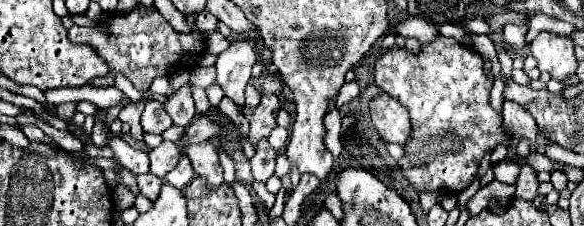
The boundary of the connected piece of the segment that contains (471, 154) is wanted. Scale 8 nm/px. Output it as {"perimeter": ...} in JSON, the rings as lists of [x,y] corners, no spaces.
{"perimeter":[[[436,37],[432,43],[422,45],[420,55],[412,55],[406,49],[388,49],[382,53],[374,67],[376,85],[390,93],[394,99],[398,99],[408,111],[412,121],[412,133],[414,137],[434,137],[434,145],[438,145],[438,153],[430,157],[430,161],[422,161],[422,165],[414,165],[414,169],[402,169],[406,171],[404,177],[410,181],[410,185],[418,191],[446,191],[446,193],[460,193],[470,187],[470,183],[478,175],[478,167],[486,153],[492,153],[500,143],[506,147],[512,145],[512,137],[504,131],[502,125],[502,113],[490,107],[490,89],[492,83],[488,81],[484,73],[484,61],[482,57],[464,47],[458,45],[454,39],[448,37]]]}

